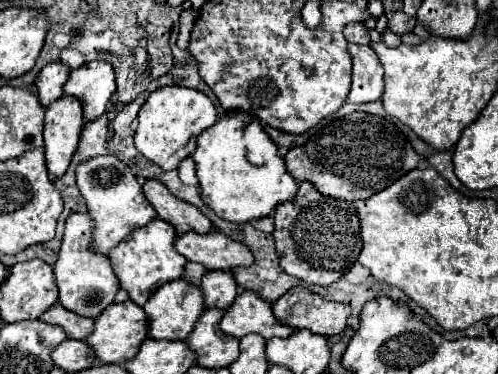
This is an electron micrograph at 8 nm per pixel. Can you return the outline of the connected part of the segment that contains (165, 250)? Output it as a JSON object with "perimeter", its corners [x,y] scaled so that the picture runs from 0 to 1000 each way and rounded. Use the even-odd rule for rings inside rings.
{"perimeter":[[[311,583],[311,588],[303,588],[303,599],[263,620],[251,642],[243,642],[239,658],[231,658],[219,674],[219,695],[227,706],[227,722],[231,722],[235,743],[239,743],[239,754],[243,754],[239,765],[259,781],[259,797],[271,813],[291,818],[291,807],[299,802],[299,791],[315,770],[323,770],[327,759],[367,738],[376,690],[363,684],[351,668],[351,658],[347,658],[351,642],[355,642],[351,610],[339,594],[331,594],[323,583]]]}

